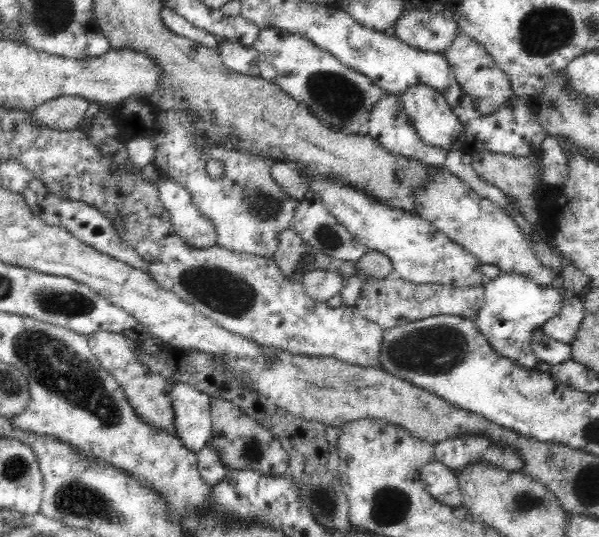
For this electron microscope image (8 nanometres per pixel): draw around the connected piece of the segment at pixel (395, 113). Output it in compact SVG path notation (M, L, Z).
M383 95L382 99L379 99L379 102L375 104L371 111L366 133L379 145L383 146L383 149L387 150L387 152L413 158L427 166L443 166L448 152L441 148L427 147L423 144L419 135L417 135L417 131L415 131L415 127L407 121L407 117L403 116L405 114L401 113L401 107L397 103L397 95Z

